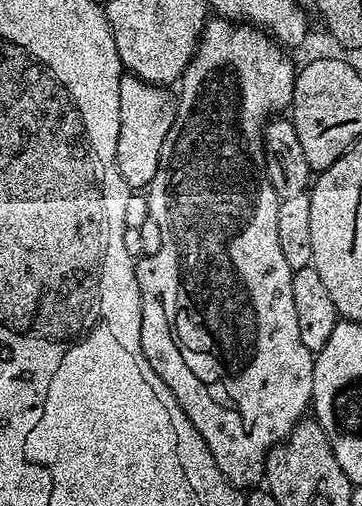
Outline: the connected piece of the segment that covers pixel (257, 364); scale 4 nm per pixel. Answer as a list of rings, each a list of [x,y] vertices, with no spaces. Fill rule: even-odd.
[[[220,17],[210,18],[208,22],[206,22],[205,28],[201,30],[201,40],[197,42],[195,53],[191,57],[187,69],[181,74],[179,80],[181,96],[178,94],[175,99],[177,116],[171,125],[171,133],[167,133],[167,141],[163,141],[163,149],[159,153],[159,169],[155,169],[155,177],[147,188],[149,218],[155,221],[155,225],[159,225],[159,253],[146,255],[136,264],[137,280],[139,281],[139,289],[141,290],[141,344],[143,345],[143,353],[151,365],[151,369],[155,369],[155,373],[163,381],[163,385],[167,385],[167,389],[171,389],[175,401],[181,407],[182,413],[191,421],[191,425],[195,425],[199,437],[203,437],[203,441],[209,446],[211,457],[215,457],[215,465],[219,465],[219,473],[223,473],[226,481],[238,489],[253,489],[262,482],[265,474],[266,454],[276,443],[282,443],[283,440],[291,434],[296,423],[306,418],[313,401],[313,360],[315,355],[314,352],[307,349],[307,345],[303,345],[303,340],[299,337],[299,320],[295,317],[295,297],[291,293],[291,281],[293,280],[294,271],[287,265],[287,260],[283,257],[283,252],[279,250],[279,205],[281,204],[281,199],[275,193],[275,189],[271,185],[271,181],[265,172],[265,124],[278,113],[284,112],[281,110],[283,110],[284,107],[286,110],[293,101],[295,66],[293,67],[292,61],[289,60],[289,55],[290,52],[282,47],[276,39],[272,39],[272,37],[266,35],[264,31],[260,31],[257,27],[251,27],[247,23],[238,23],[232,19],[222,19]]]

